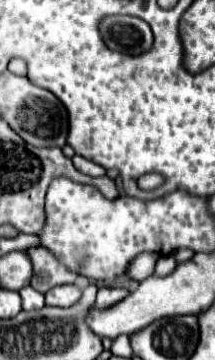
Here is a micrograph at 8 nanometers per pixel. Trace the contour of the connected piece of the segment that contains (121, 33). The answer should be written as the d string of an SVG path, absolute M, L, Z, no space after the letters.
M110 16L102 20L102 36L108 46L124 46L126 54L144 54L152 48L150 26L132 16Z

